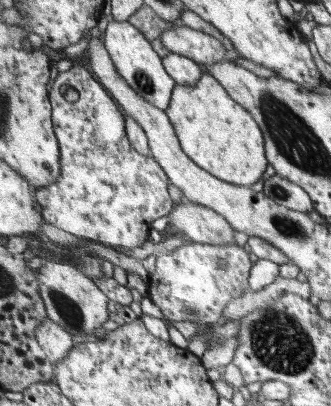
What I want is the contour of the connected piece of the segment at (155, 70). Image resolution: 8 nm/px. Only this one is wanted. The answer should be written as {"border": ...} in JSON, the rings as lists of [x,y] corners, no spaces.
{"border":[[[112,21],[107,28],[102,30],[106,48],[117,66],[118,72],[129,83],[129,87],[137,90],[147,101],[159,107],[169,109],[174,89],[177,87],[175,79],[165,69],[163,58],[154,48],[149,38],[130,21]]]}

